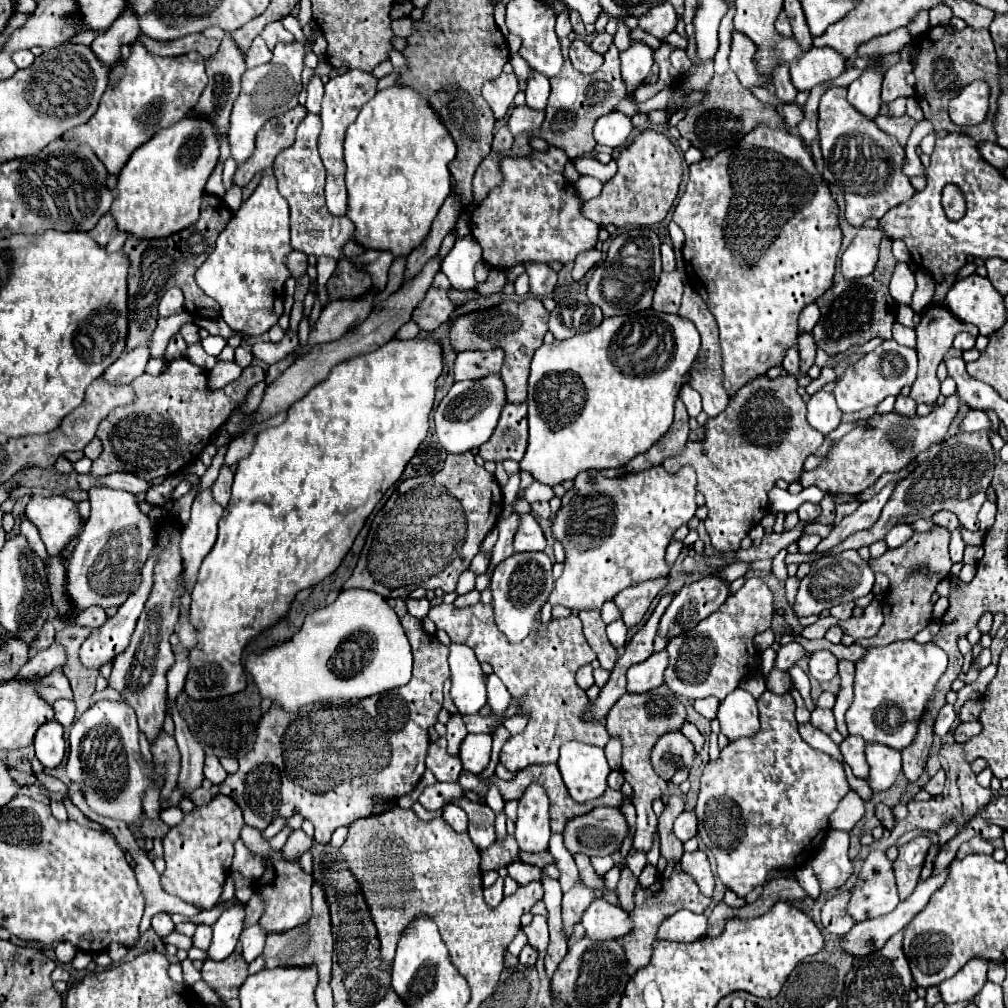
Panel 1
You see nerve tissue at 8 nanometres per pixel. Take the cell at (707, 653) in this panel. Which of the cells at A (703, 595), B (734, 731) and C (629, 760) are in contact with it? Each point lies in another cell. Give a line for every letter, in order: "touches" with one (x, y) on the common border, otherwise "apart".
A: touches (701, 619)
B: touches (728, 694)
C: touches (672, 690)

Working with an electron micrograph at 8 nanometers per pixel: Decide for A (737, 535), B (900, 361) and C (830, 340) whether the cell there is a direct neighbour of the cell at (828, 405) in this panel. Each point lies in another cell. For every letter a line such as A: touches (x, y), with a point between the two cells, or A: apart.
A: touches (810, 424)
B: touches (836, 403)
C: apart

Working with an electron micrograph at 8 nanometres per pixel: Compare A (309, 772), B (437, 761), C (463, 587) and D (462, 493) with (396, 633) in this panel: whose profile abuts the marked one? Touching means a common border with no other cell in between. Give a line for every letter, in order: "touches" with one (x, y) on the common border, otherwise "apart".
A: touches (369, 695)
B: apart
C: apart
D: touches (366, 589)

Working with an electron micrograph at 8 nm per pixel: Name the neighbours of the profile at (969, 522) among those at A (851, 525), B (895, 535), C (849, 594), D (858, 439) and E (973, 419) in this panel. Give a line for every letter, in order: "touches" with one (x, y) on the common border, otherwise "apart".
A: touches (860, 530)
B: touches (894, 526)
C: touches (833, 553)
D: touches (930, 446)
E: touches (979, 430)

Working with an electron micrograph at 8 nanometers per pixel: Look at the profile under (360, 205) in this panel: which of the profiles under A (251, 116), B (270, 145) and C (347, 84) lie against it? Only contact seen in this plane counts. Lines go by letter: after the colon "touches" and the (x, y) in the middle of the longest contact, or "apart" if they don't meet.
A: apart
B: apart
C: touches (343, 151)

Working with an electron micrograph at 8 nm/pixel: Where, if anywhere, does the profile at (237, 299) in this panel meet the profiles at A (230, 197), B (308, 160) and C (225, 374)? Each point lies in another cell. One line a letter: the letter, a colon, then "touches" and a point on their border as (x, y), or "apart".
A: touches (238, 208)
B: touches (288, 207)
C: apart

